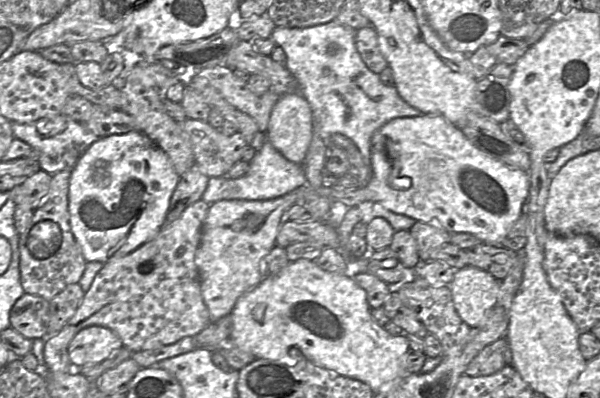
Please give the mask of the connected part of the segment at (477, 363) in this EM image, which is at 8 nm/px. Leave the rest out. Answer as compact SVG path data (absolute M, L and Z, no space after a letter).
M506 337L485 346L469 363L465 374L472 377L489 376L508 365L505 351L508 347Z

